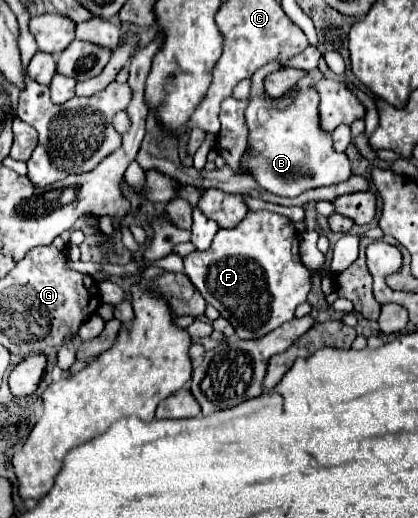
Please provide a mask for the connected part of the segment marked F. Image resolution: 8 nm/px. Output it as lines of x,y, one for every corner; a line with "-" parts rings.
248,211
240,225
232,229
218,229
212,245
206,251
192,251
184,257
184,273
200,291
206,303
214,305
224,319
232,323
240,339
256,339
280,327
294,317
294,309
306,301
312,273
300,263
298,233
294,223
272,211

